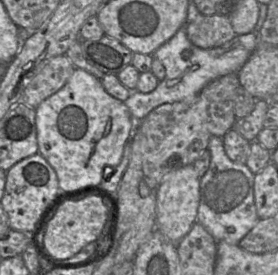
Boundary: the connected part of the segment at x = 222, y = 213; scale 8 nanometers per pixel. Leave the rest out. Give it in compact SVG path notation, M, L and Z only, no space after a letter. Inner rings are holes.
M213 136L208 145L211 162L207 172L200 178L200 201L196 222L203 225L215 241L238 245L240 240L259 221L254 200L254 177L246 164L230 160L226 155L223 138Z

